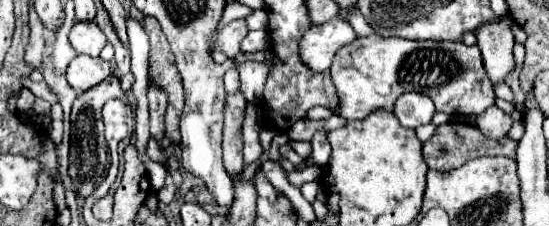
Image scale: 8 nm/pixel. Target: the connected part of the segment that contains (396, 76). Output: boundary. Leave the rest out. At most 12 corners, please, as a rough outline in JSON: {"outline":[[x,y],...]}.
{"outline":[[354,39],[330,73],[338,115],[392,111],[406,91],[448,115],[496,99],[480,49]]}

